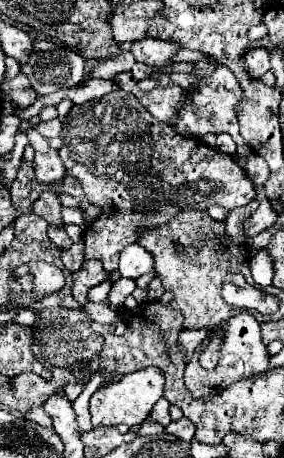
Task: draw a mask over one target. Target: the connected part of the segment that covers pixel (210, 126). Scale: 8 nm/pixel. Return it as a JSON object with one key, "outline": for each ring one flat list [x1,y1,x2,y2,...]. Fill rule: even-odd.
{"outline":[[219,65,215,67,213,73,207,73,197,81,197,87,189,87,183,91,185,101,179,113,169,121,173,131,179,131,181,135,193,135,193,137,203,137,205,133,229,133,235,143,237,143,237,153,241,157,249,155,249,147,245,145,243,137,239,135,239,123,235,115,235,105,243,99,243,89,239,87,235,75,229,71,229,67]]}

